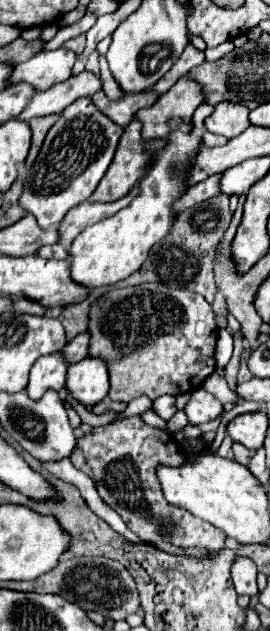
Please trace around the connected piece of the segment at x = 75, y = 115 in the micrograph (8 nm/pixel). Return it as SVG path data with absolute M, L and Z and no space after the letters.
M89 96L75 100L69 108L65 108L61 112L59 120L51 126L35 164L31 166L31 170L27 174L25 192L21 196L21 206L37 218L41 228L57 226L71 208L89 200L89 196L93 194L93 190L97 188L99 180L105 176L105 172L113 160L113 154L115 154L121 134L123 134L123 128L119 124L111 122L103 112L99 112L99 108L93 104L93 100Z

